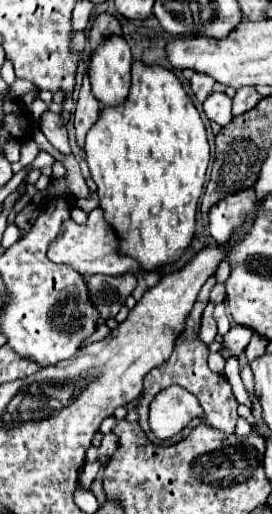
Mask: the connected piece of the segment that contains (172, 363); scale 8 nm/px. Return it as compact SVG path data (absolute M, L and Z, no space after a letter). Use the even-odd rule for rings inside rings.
M212 276L212 278L204 284L204 288L200 290L198 300L196 300L196 304L194 304L194 308L192 308L192 312L190 312L190 316L188 316L188 320L186 320L186 332L178 338L176 348L174 348L174 354L172 354L162 366L150 370L150 374L144 378L146 394L142 396L140 404L138 404L138 412L140 412L140 420L138 420L138 422L140 422L140 426L144 428L144 432L148 438L156 444L165 446L171 445L171 443L166 442L166 440L159 440L150 432L150 426L148 426L148 408L150 408L150 402L154 400L154 396L156 396L158 392L162 392L164 388L172 386L172 384L178 384L178 386L186 388L190 394L194 394L194 396L198 398L198 402L200 402L200 406L202 406L202 410L204 410L204 422L206 422L208 426L212 426L212 428L216 428L216 430L222 430L222 432L234 432L234 428L236 428L236 420L238 420L236 408L238 408L238 402L236 402L236 398L234 398L234 394L232 394L232 388L230 388L226 376L224 376L224 374L214 374L214 372L208 368L208 354L210 354L210 352L208 352L208 346L206 346L204 342L200 342L200 338L198 338L202 310L204 310L206 304L208 304L208 296L210 296L210 290L212 290L214 284L216 284L216 278Z

